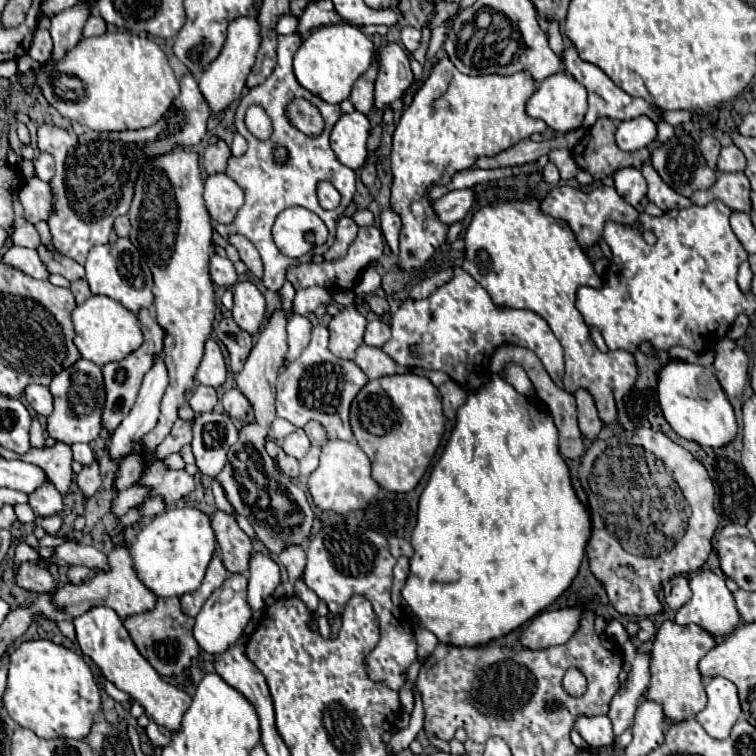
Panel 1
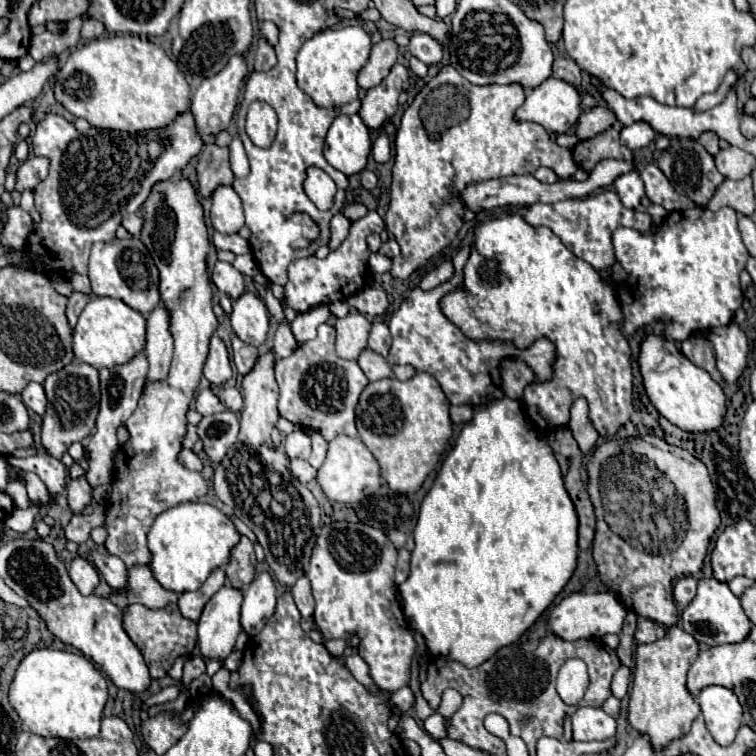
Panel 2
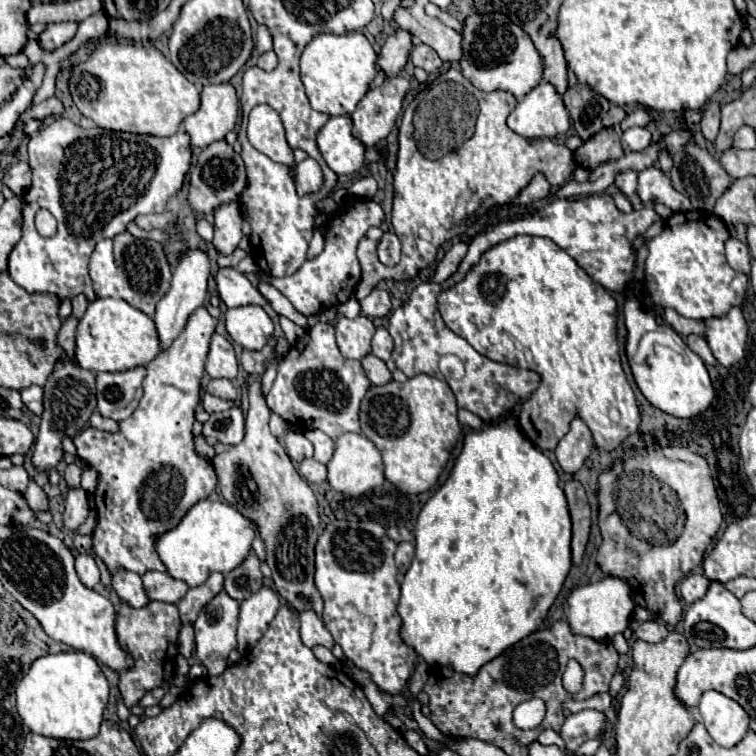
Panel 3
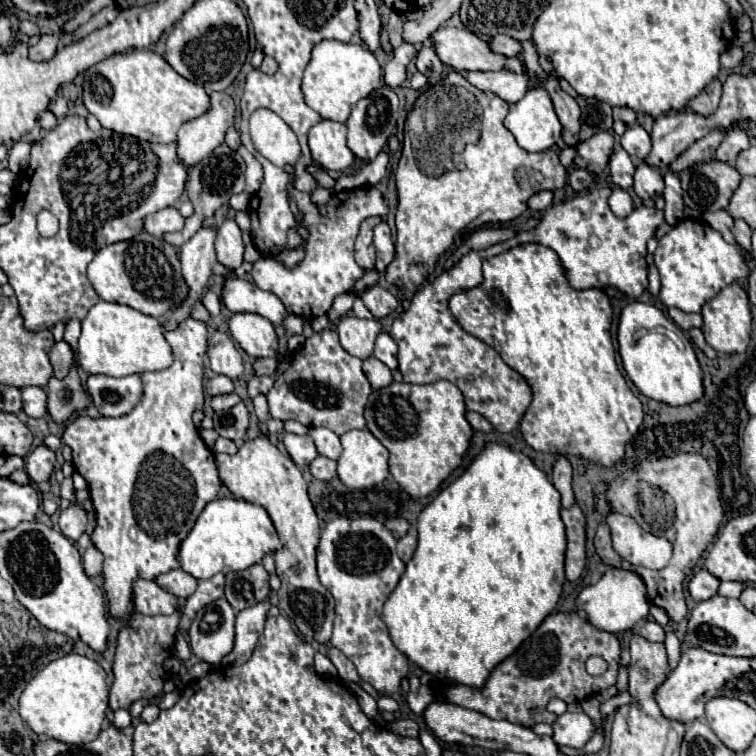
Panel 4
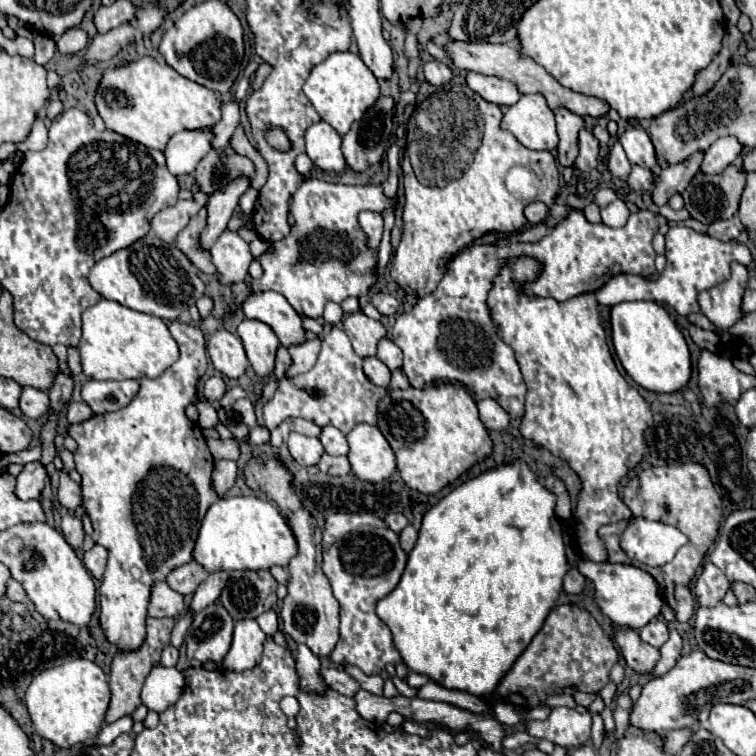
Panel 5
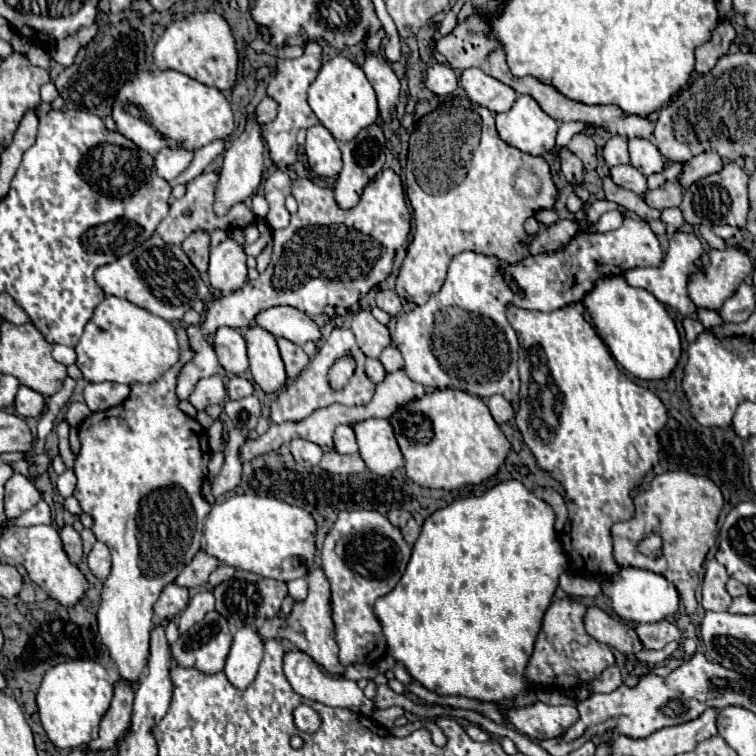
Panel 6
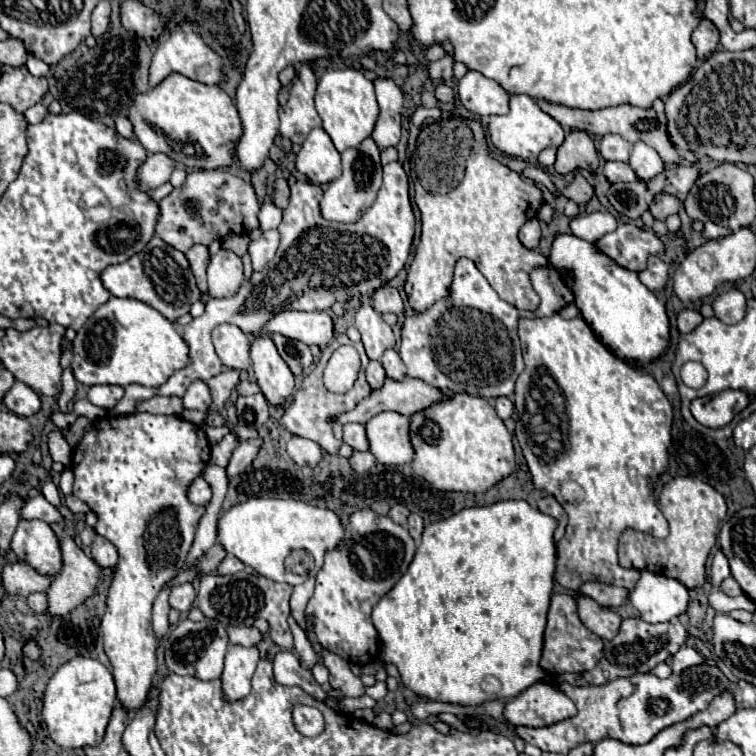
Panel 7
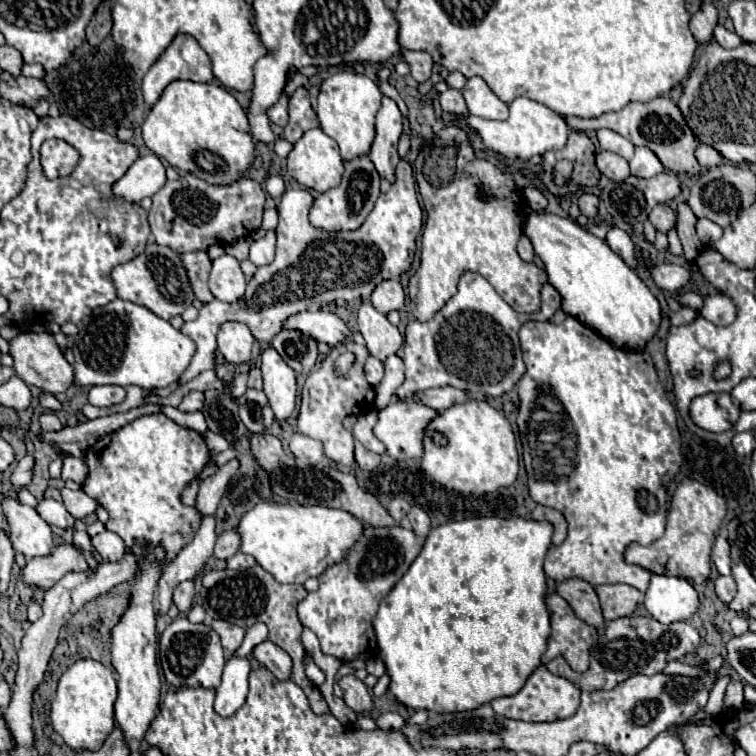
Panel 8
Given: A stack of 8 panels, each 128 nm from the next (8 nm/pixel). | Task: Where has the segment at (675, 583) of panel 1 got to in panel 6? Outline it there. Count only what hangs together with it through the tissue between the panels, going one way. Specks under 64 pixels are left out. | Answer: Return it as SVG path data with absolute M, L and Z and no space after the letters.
M710 560L706 564L704 584L702 584L702 606L704 610L714 612L726 612L732 604L732 596L726 592L724 584L728 580L726 568L718 560Z

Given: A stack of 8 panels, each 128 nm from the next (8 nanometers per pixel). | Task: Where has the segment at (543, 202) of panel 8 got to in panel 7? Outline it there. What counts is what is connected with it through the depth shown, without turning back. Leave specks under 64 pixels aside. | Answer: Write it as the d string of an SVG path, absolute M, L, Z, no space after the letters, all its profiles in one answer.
M576 172L576 178L574 178L574 182L568 186L568 188L564 188L564 190L558 191L554 186L551 186L550 191L555 195L563 195L566 198L570 198L570 200L574 200L576 204L580 204L580 206L584 206L584 204L588 204L590 200L592 200L592 196L594 196L594 190L592 190L592 186Z

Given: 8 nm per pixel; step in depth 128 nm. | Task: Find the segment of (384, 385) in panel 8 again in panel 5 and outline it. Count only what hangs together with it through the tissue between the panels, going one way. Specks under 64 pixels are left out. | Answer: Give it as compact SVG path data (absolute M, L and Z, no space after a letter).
M384 338L384 340L380 340L380 344L378 344L378 354L376 354L390 370L398 370L398 368L402 368L402 352L400 352L400 348L392 342L392 340L388 340L388 338Z

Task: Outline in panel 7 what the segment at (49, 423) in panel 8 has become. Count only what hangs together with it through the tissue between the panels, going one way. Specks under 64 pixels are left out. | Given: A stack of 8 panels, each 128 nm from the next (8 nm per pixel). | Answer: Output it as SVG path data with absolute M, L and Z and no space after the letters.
M52 430L48 434L48 448L50 448L50 456L54 462L60 462L64 466L72 464L72 448L60 430Z

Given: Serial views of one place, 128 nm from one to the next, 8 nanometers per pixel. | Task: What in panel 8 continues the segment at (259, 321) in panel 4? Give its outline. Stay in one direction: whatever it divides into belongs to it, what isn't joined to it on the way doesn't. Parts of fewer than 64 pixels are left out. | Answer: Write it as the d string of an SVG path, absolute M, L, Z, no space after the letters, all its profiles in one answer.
M272 346L262 352L260 368L264 376L264 394L270 400L272 412L276 420L286 422L296 408L296 372L292 372Z

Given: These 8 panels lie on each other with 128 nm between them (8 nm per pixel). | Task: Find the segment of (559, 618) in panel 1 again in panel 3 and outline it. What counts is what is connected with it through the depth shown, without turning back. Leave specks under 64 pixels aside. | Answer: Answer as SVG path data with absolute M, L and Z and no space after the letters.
M604 576L596 584L576 588L564 604L564 616L570 622L572 632L596 640L612 640L614 634L624 632L632 624L632 614L634 614L632 590L628 588L626 580L620 580L616 576Z

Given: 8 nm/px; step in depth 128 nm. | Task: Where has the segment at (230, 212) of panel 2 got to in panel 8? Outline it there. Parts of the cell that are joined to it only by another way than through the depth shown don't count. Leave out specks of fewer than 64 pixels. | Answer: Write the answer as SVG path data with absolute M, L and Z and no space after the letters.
M224 254L212 262L208 284L214 298L222 302L236 302L246 292L246 278L240 270L238 260L230 254Z

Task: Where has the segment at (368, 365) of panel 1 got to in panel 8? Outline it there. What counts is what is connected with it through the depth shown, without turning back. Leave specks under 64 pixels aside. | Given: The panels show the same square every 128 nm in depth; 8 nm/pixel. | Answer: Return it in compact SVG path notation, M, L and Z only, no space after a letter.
M372 354L366 358L366 364L364 364L364 372L366 372L366 378L372 386L378 386L382 376L384 376L384 364L380 360L376 360Z

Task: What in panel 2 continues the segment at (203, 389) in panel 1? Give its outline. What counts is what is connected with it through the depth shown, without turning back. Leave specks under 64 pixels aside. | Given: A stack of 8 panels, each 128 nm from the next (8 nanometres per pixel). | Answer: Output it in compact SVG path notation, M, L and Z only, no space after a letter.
M210 388L202 390L198 396L196 396L196 410L202 414L202 416L212 416L216 412L222 412L224 410L224 404L212 394Z

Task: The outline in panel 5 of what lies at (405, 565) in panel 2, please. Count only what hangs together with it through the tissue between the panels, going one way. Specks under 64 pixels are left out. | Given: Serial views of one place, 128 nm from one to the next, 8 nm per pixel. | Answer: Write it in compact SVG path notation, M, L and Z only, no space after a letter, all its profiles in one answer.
M408 524L408 526L400 532L400 544L402 544L404 552L410 552L410 550L414 548L416 538L418 538L418 532L414 530L414 526L412 526L412 524Z

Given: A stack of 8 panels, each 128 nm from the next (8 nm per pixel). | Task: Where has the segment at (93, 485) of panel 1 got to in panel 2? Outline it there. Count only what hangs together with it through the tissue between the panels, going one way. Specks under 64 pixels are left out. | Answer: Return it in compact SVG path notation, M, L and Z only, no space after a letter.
M76 478L68 484L68 508L72 514L82 514L82 510L92 502L92 488L86 478Z

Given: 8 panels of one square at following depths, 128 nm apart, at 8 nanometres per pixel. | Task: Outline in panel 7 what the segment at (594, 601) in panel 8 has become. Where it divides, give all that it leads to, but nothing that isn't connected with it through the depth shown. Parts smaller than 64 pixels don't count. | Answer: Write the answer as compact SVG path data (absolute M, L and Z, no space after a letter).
M584 594L576 596L576 604L578 604L578 616L588 630L592 630L594 634L606 640L612 640L616 636L618 626L622 622L622 618L616 612L612 612L610 608L598 606L598 602L594 602Z

